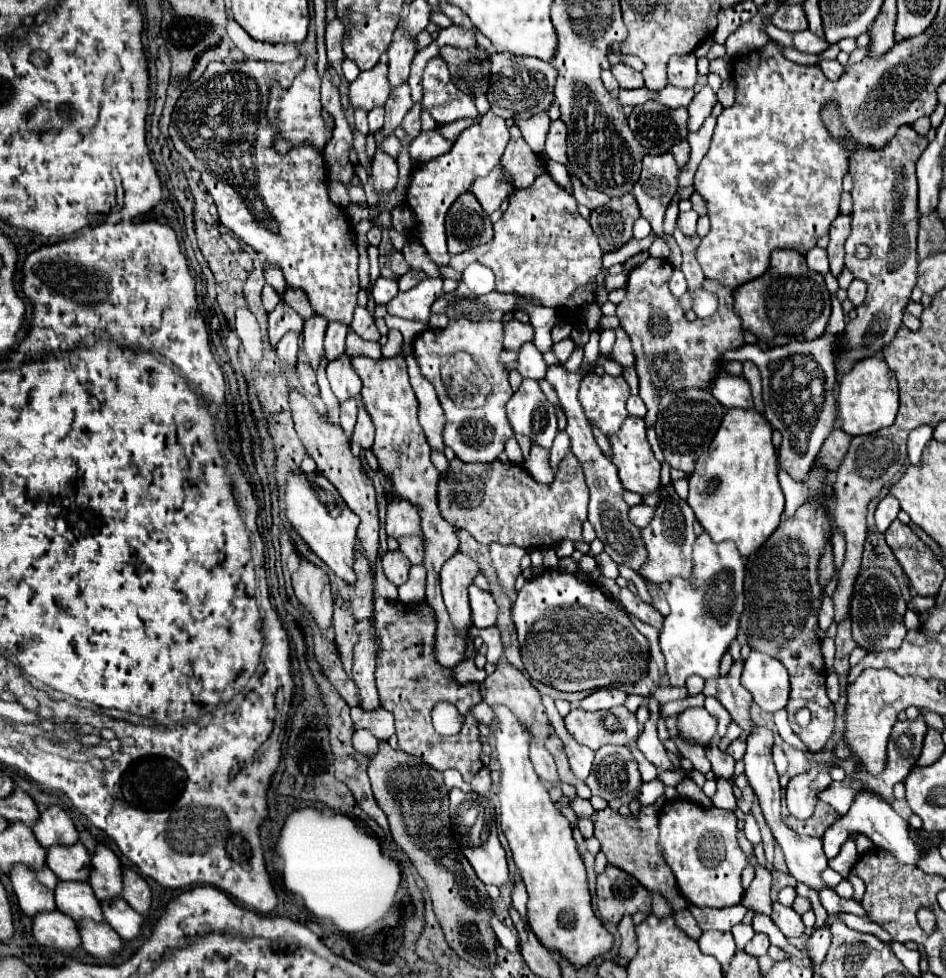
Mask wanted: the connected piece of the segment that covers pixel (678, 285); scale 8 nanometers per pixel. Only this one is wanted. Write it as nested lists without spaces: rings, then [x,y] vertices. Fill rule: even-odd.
[[[675,269],[675,271],[673,271],[673,277],[671,277],[671,281],[669,281],[669,289],[671,289],[671,293],[673,293],[675,297],[681,297],[681,295],[687,291],[687,283],[685,283],[685,277],[683,277],[681,269]]]

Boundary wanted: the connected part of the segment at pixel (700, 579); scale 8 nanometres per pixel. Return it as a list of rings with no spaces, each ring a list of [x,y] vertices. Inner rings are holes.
[[[701,533],[693,547],[691,577],[673,577],[669,581],[671,587],[665,593],[671,613],[663,621],[659,641],[673,687],[685,685],[691,675],[703,679],[719,677],[719,661],[739,631],[739,617],[745,603],[743,581],[745,561],[735,549],[735,543],[713,543],[707,533]]]

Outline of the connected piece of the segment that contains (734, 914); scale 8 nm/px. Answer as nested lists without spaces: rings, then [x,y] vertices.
[[[741,903],[735,907],[729,907],[729,909],[699,909],[695,905],[689,905],[689,911],[693,913],[695,921],[699,923],[699,927],[703,931],[709,931],[709,929],[731,931],[731,927],[735,923],[741,923],[741,919],[747,913],[747,909]]]

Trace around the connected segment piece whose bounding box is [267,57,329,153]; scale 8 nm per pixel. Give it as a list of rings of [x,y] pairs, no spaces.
[[[309,57],[305,69],[295,77],[295,81],[289,89],[281,89],[281,87],[271,89],[267,115],[275,117],[275,125],[279,131],[279,137],[275,141],[275,149],[279,153],[287,153],[287,149],[291,149],[291,145],[297,145],[305,139],[309,139],[315,147],[323,149],[325,141],[329,139],[329,133],[321,121],[321,115],[319,115],[319,109],[321,109],[319,87],[321,87],[321,81],[319,81],[317,71],[315,71],[315,61]]]

